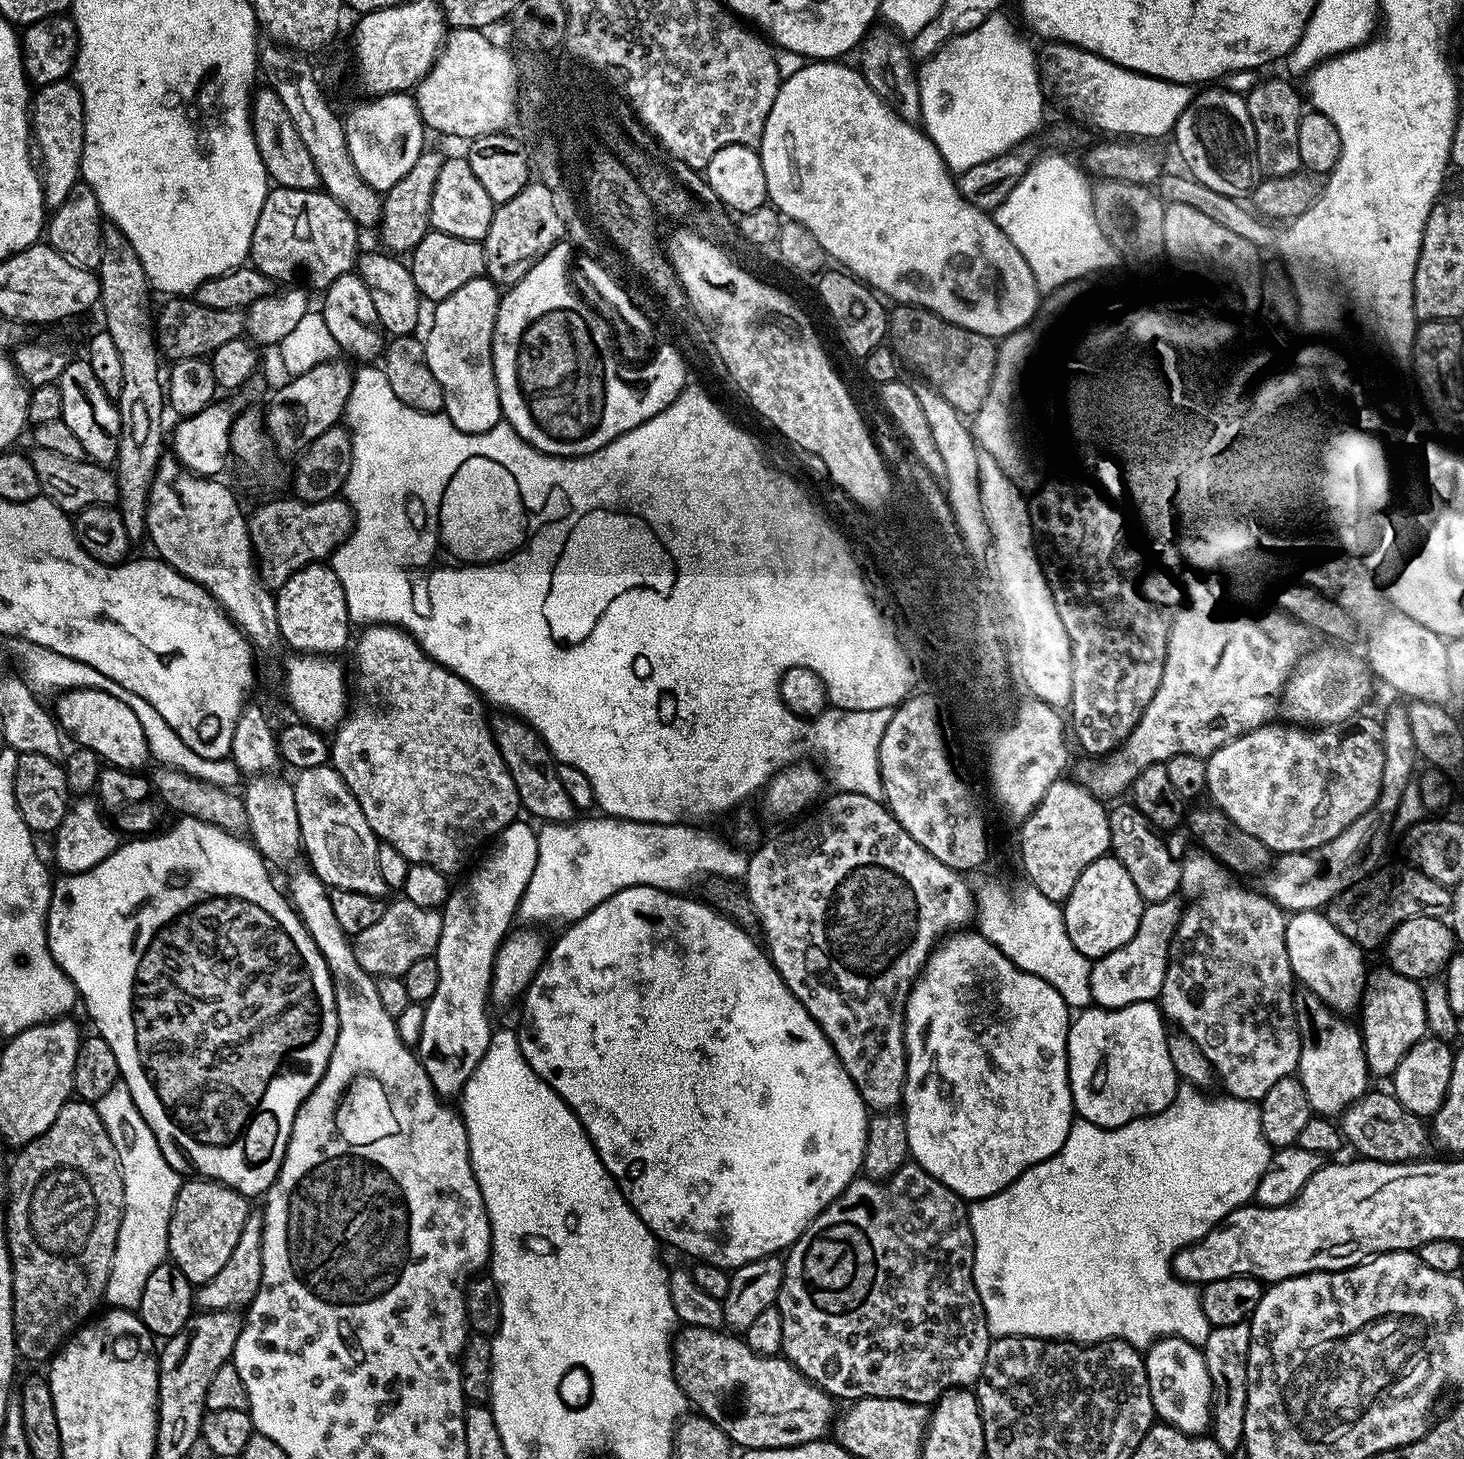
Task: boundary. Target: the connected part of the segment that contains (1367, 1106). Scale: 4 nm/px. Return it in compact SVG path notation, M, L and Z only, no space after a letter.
M1388 1090L1365 1092L1362 1099L1354 1101L1339 1117L1338 1127L1344 1133L1345 1141L1349 1145L1353 1144L1360 1151L1357 1153L1361 1157L1369 1160L1381 1160L1387 1164L1403 1164L1415 1162L1429 1155L1429 1125L1421 1117L1406 1110L1402 1102L1398 1102Z

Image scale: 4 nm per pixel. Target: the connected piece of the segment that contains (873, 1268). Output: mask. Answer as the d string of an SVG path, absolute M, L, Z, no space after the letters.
M915 1162L903 1164L889 1180L883 1182L867 1178L853 1180L851 1186L821 1216L814 1218L814 1222L810 1222L807 1230L792 1243L791 1248L787 1249L782 1286L774 1305L782 1314L780 1351L784 1359L789 1360L803 1376L814 1381L829 1396L841 1401L844 1399L844 1402L873 1396L931 1405L952 1388L968 1388L975 1385L986 1362L990 1333L984 1307L972 1277L974 1238L968 1221L968 1209L969 1205L963 1196L938 1182L938 1178L926 1174L926 1170L922 1170Z

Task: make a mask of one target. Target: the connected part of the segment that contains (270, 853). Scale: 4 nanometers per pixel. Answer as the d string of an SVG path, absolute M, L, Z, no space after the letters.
M256 774L249 780L252 781L242 788L242 795L248 818L247 831L252 834L251 843L255 844L269 865L277 864L284 868L302 852L293 785L288 780L279 780L276 774Z

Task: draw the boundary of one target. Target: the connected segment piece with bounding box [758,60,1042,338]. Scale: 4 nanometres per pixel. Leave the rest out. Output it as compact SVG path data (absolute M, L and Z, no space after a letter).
M818 60L815 62L805 63L805 68L800 68L797 72L792 72L783 77L778 94L774 98L774 106L770 106L770 114L766 118L766 126L764 133L758 145L760 153L760 161L762 162L762 170L766 174L766 190L768 191L768 198L773 208L780 213L781 217L793 220L794 222L802 222L802 226L806 226L806 230L810 230L810 234L814 234L814 238L818 238L818 243L822 245L822 250L826 250L826 254L833 261L837 260L841 269L847 270L851 275L855 276L857 280L868 285L869 288L875 290L877 293L883 294L889 301L899 302L902 304L916 304L919 308L929 308L932 312L936 312L944 320L949 320L951 324L962 326L966 330L974 330L978 334L986 334L993 338L1003 338L1009 336L1012 332L1016 332L1020 328L1027 328L1033 323L1032 315L1035 314L1036 308L1038 312L1038 305L1041 303L1042 296L1036 287L1036 279L1034 274L1030 274L1030 266L1026 262L1026 258L1022 258L1022 254L1018 254L1018 246L1014 246L1014 242L1010 242L1010 238L1006 238L1006 234L996 224L995 219L989 213L983 212L978 206L974 206L970 202L966 202L966 198L958 190L956 185L956 176L952 169L946 166L946 162L942 158L942 154L938 150L938 146L934 146L934 142L930 139L927 132L916 127L911 120L903 120L892 107L877 94L872 87L866 82L864 73L860 71L859 67L852 68L848 62L837 62L835 60Z

